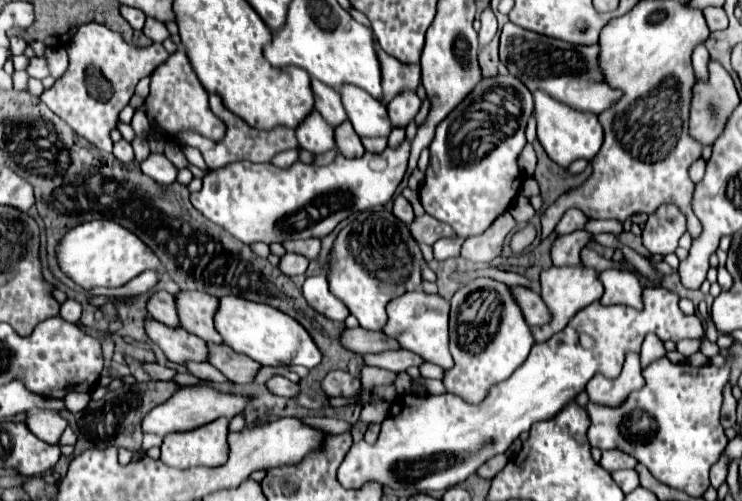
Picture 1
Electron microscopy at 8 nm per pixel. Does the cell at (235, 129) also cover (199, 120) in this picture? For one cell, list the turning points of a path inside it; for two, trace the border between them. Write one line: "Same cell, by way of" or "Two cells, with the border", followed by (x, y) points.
Two cells, with the border (172, 137), (175, 133), (186, 130), (197, 132), (215, 141), (221, 140), (224, 137), (226, 133), (225, 124), (211, 111), (209, 93)

